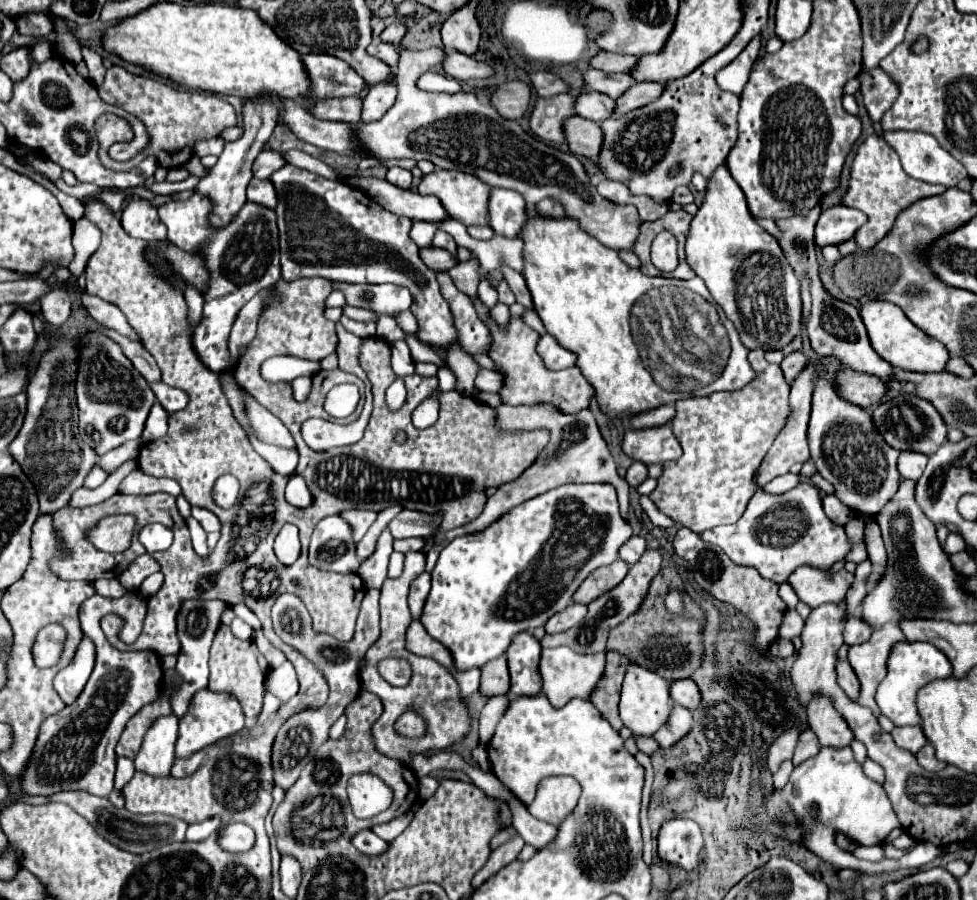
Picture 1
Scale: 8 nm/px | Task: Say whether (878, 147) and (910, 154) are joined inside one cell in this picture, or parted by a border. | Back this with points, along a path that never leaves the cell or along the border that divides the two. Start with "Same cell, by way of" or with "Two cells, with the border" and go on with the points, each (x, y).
Two cells, with the border (883, 135), (887, 143), (890, 143), (895, 148), (897, 155), (900, 157), (901, 165), (909, 177), (927, 183), (945, 185), (948, 188)

